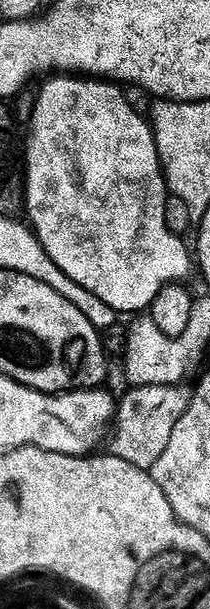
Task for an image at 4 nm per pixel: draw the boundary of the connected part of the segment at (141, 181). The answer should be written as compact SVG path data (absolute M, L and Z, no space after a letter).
M51 77L46 80L47 83L39 91L39 96L35 99L35 108L31 111L31 136L27 139L27 151L25 147L25 215L29 220L29 226L34 231L39 243L45 249L45 253L49 253L49 257L53 257L53 261L57 265L57 269L61 269L61 273L65 273L74 283L81 285L81 289L89 289L89 293L93 293L93 297L101 297L101 301L105 301L105 305L109 305L117 313L123 311L139 311L135 313L143 313L150 308L151 302L157 297L157 293L161 293L163 287L167 287L170 283L183 283L190 277L191 271L193 275L193 255L187 252L187 247L182 242L180 236L172 234L167 228L167 223L163 220L163 204L165 202L165 180L163 178L163 167L159 164L159 150L155 144L155 133L152 124L146 118L143 119L123 100L123 95L118 86L111 81L100 81L95 77Z

